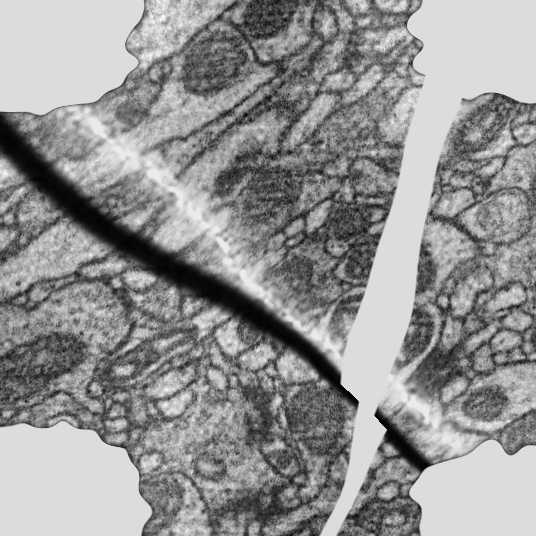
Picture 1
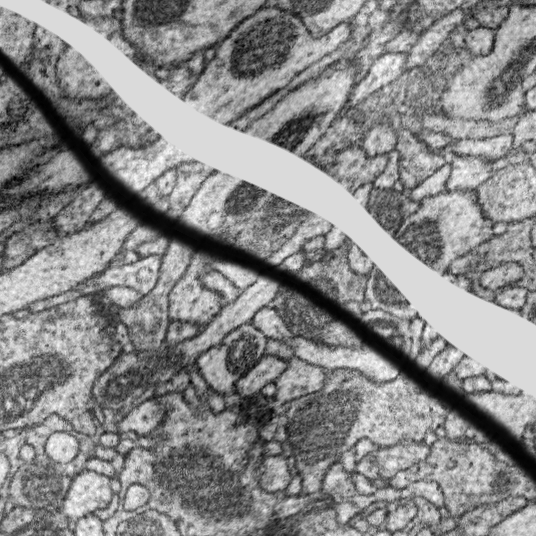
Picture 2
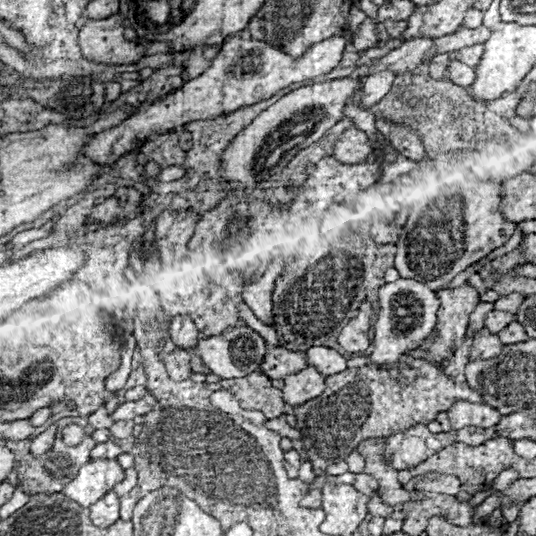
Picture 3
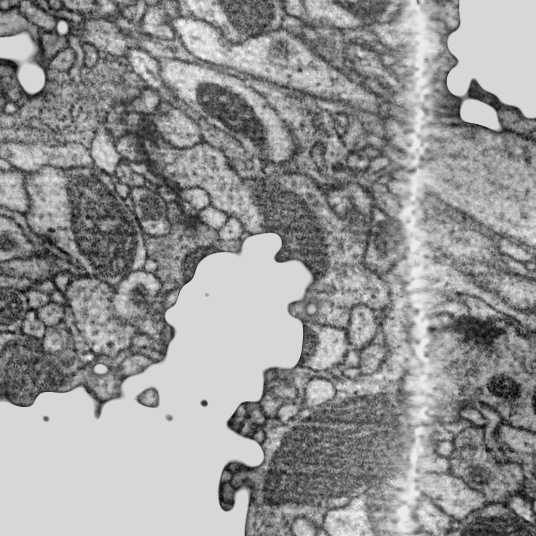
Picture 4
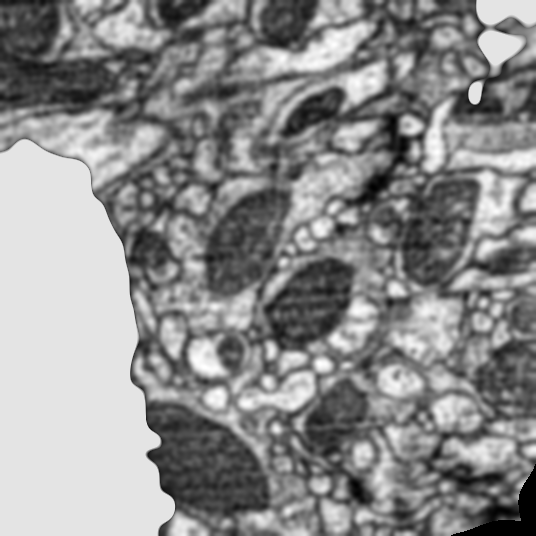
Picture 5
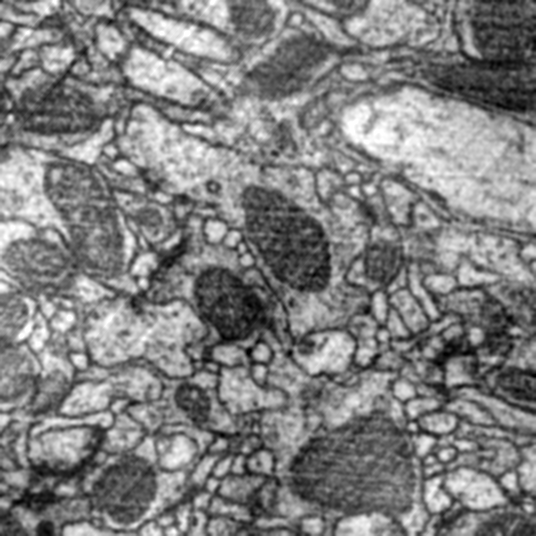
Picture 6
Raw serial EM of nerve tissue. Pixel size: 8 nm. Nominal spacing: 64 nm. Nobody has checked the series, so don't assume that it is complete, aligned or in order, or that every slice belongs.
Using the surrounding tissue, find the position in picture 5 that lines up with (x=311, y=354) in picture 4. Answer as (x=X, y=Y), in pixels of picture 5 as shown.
(x=224, y=363)

